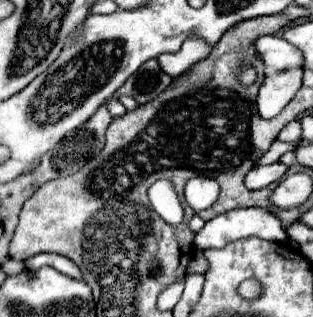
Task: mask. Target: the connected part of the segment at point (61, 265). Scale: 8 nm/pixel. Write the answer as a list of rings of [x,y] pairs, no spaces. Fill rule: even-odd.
[[[43,252],[43,254],[35,254],[35,256],[31,256],[31,258],[25,260],[25,268],[29,268],[29,270],[37,270],[37,268],[41,268],[41,266],[51,266],[51,268],[55,268],[57,272],[61,272],[61,274],[65,274],[65,276],[71,276],[71,278],[75,278],[75,280],[77,280],[77,278],[79,278],[79,280],[83,278],[79,266],[77,266],[73,260],[69,260],[67,256]]]

